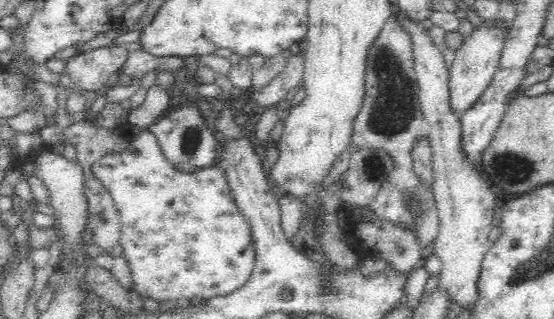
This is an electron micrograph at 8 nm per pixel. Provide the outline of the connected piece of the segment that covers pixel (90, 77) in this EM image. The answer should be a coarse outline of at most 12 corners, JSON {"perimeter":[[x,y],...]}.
{"perimeter":[[112,44],[67,60],[79,89],[98,90],[128,58]]}

